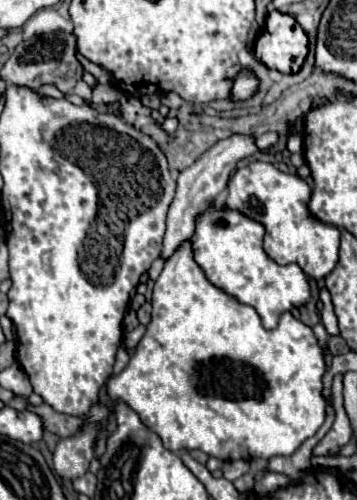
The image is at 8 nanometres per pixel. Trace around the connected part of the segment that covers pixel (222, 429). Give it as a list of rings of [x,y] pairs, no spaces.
[[[183,243],[167,261],[153,287],[153,317],[147,325],[137,351],[127,367],[107,381],[109,405],[95,403],[77,433],[59,439],[53,451],[53,467],[65,479],[77,479],[87,473],[95,447],[109,425],[109,415],[117,403],[129,405],[141,421],[155,431],[165,449],[199,449],[221,461],[235,459],[271,459],[275,455],[293,455],[303,441],[313,437],[325,421],[327,399],[323,395],[323,377],[327,373],[323,349],[309,325],[285,311],[275,329],[265,329],[253,307],[243,305],[211,285],[193,259],[191,243]]]

